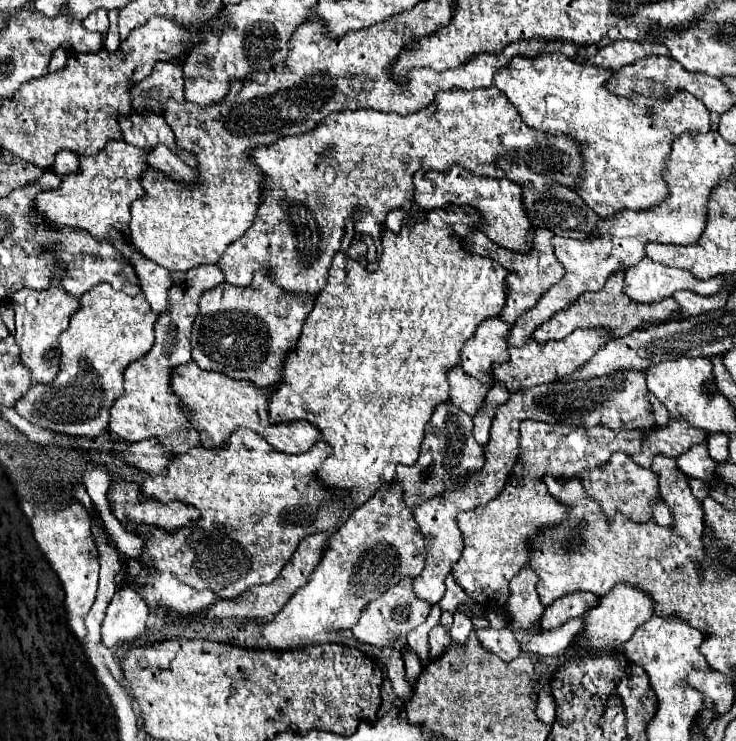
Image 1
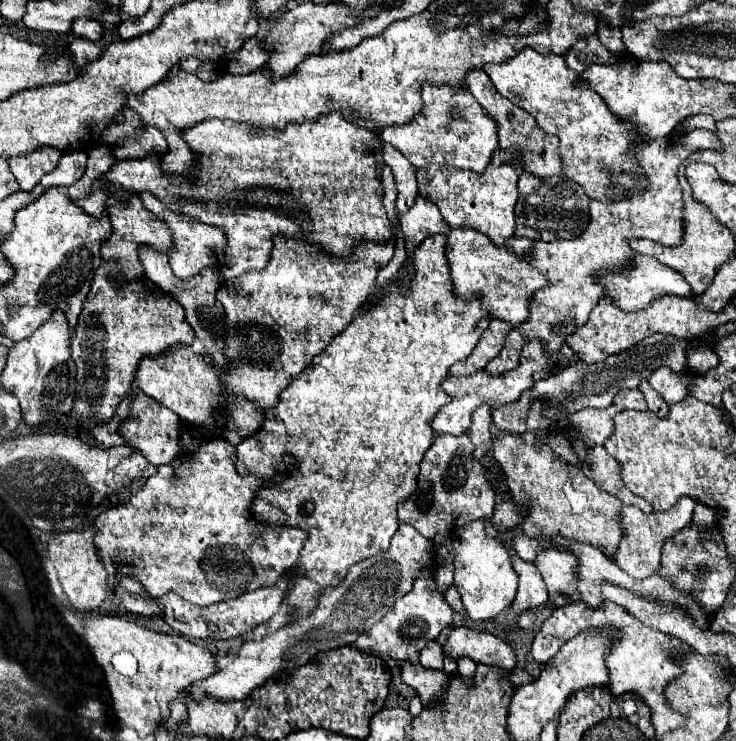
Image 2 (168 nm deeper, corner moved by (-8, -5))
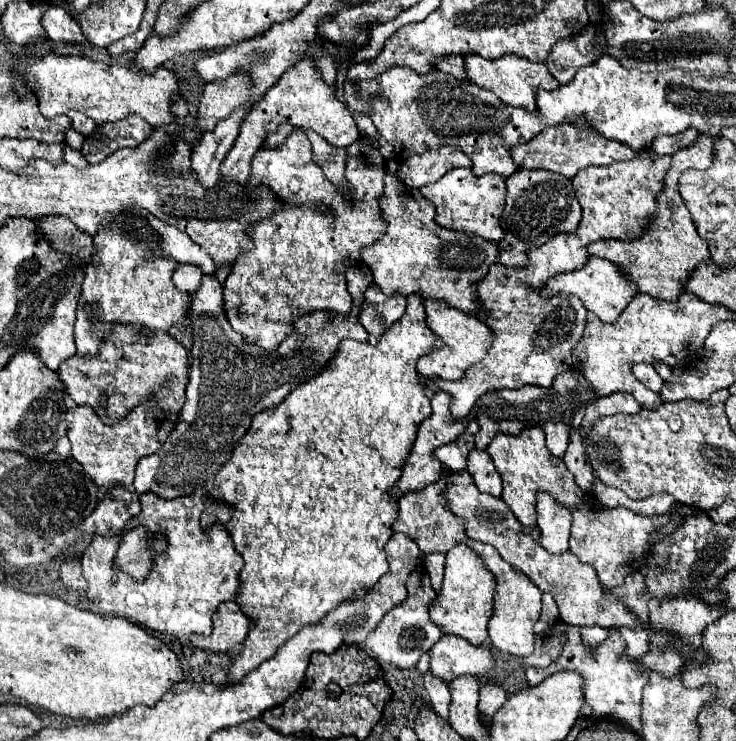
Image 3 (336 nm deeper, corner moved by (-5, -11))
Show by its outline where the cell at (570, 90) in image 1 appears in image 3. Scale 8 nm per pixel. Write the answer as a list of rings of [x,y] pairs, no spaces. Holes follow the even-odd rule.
[[[468,52],[468,54],[464,54],[464,66],[466,66],[468,80],[472,84],[476,84],[480,88],[488,88],[490,92],[496,92],[496,96],[500,96],[500,100],[504,100],[506,104],[522,106],[528,110],[536,108],[536,90],[556,86],[556,80],[552,80],[552,76],[548,76],[548,68],[544,68],[542,62],[534,64],[516,54],[504,54],[502,58],[486,60],[480,54]]]

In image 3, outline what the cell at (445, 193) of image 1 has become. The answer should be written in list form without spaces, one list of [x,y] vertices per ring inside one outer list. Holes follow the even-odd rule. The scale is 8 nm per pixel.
[[[454,168],[448,170],[438,182],[420,188],[420,192],[436,206],[434,220],[438,226],[482,236],[490,242],[502,240],[504,230],[500,228],[500,212],[504,208],[504,196],[506,196],[502,176],[492,176],[492,174],[474,176],[474,172],[468,168]]]

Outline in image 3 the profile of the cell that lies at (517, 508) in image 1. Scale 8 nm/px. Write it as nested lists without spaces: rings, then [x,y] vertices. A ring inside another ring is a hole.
[[[458,544],[446,554],[446,572],[442,588],[430,604],[430,620],[442,630],[442,634],[454,634],[474,646],[480,646],[488,636],[486,628],[492,616],[492,588],[492,574],[484,568],[484,564],[480,564],[478,556],[466,544]]]

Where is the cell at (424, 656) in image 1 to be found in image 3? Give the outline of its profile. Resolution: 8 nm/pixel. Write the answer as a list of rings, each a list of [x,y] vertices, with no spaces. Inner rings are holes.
[[[424,676],[424,688],[426,688],[426,694],[428,694],[428,700],[434,708],[434,712],[440,714],[440,718],[444,722],[448,722],[448,712],[450,712],[450,692],[448,692],[448,686],[440,680],[434,680],[434,676]]]

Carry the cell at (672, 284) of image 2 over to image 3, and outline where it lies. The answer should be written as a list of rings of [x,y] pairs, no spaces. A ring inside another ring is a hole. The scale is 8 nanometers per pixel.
[[[590,256],[588,262],[580,270],[566,272],[566,274],[556,274],[540,290],[540,296],[544,296],[544,298],[556,296],[556,294],[578,296],[588,312],[594,312],[602,322],[612,322],[628,306],[628,300],[632,300],[632,296],[636,296],[638,292],[636,292],[634,284],[628,284],[628,280],[624,280],[624,274],[612,262]]]

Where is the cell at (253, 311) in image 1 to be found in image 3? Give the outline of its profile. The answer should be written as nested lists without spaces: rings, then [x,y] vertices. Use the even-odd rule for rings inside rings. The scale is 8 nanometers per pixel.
[[[302,130],[290,132],[288,138],[278,146],[260,148],[252,158],[252,172],[246,186],[270,188],[282,202],[282,210],[246,228],[252,246],[240,250],[236,264],[224,282],[224,302],[230,326],[240,332],[244,340],[264,350],[276,350],[280,346],[284,336],[292,332],[292,320],[300,318],[300,312],[330,310],[336,314],[348,314],[352,308],[352,296],[346,290],[346,270],[360,262],[360,248],[372,244],[372,240],[378,240],[384,234],[384,218],[380,216],[378,208],[386,174],[384,158],[364,138],[358,138],[354,144],[350,144],[346,152],[346,184],[350,198],[342,196],[340,188],[336,188],[314,162],[310,140]],[[322,204],[330,208],[330,214],[318,212],[318,206]]]

